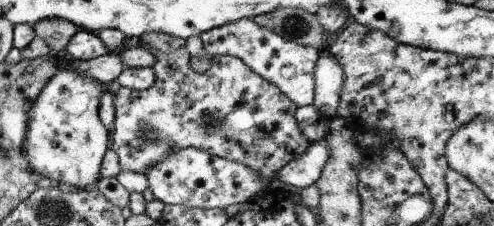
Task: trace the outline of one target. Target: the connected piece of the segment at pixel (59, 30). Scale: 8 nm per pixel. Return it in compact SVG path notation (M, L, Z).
M48 18L32 25L36 36L40 36L50 46L52 54L63 50L69 44L78 26L62 18Z

